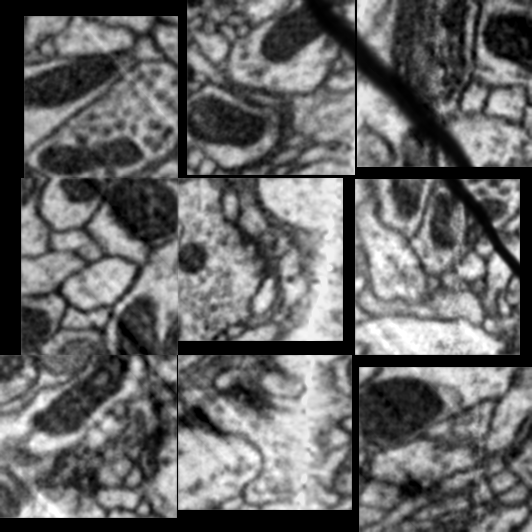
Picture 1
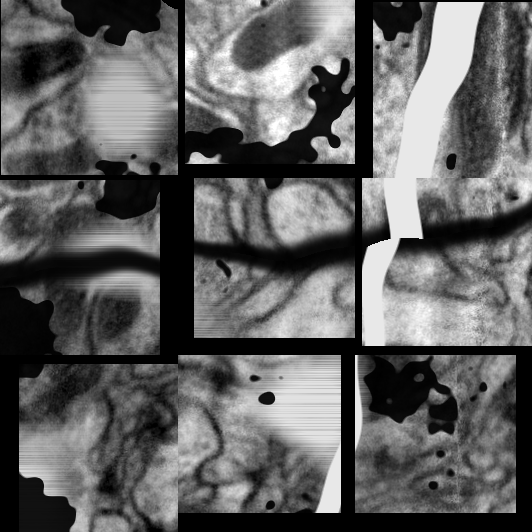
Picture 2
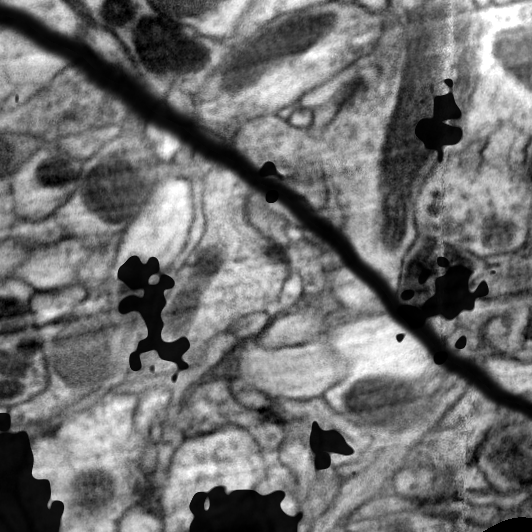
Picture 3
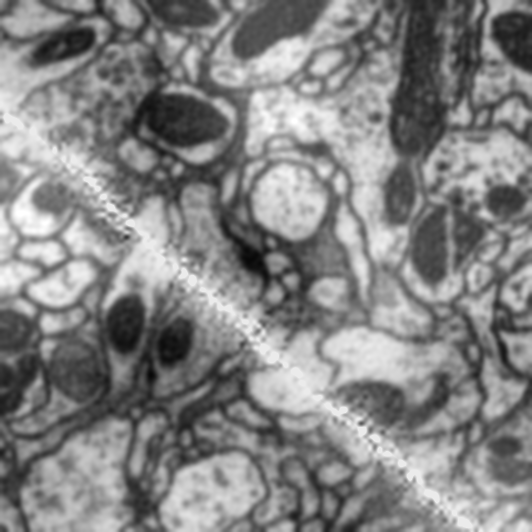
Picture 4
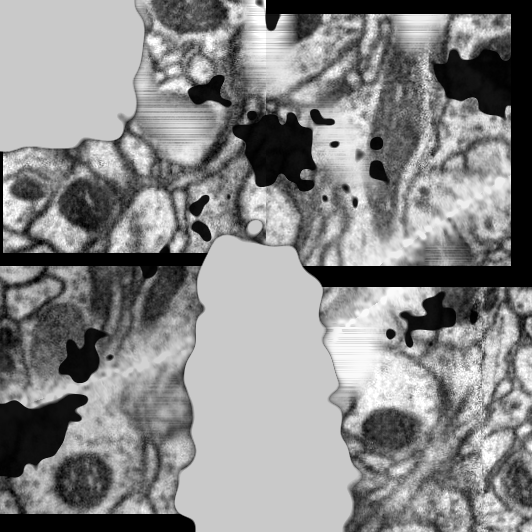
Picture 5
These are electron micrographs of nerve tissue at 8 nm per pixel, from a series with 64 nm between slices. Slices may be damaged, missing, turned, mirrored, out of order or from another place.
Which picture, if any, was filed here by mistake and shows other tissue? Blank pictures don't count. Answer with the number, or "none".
none

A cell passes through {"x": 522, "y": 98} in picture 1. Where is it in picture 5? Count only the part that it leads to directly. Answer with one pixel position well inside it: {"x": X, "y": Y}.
{"x": 492, "y": 156}

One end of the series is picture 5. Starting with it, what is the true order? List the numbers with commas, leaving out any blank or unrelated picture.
5, 3, 4, 2, 1

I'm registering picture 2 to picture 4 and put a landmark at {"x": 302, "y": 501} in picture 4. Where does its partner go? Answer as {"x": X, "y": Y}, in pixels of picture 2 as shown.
{"x": 261, "y": 458}

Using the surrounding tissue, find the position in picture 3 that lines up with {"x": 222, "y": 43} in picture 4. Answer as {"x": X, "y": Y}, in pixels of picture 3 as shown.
{"x": 207, "y": 83}

